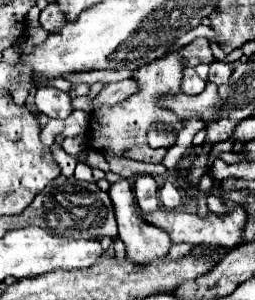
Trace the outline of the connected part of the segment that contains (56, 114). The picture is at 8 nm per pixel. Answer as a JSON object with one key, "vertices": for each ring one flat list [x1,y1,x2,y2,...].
{"vertices":[[39,87,35,95,35,105,39,113,53,119,65,119,73,111,71,97,65,91,59,91,55,87]]}

